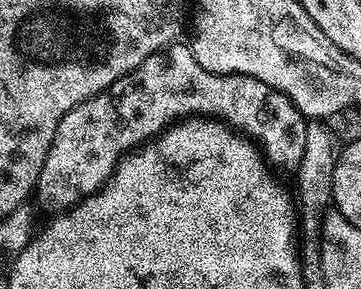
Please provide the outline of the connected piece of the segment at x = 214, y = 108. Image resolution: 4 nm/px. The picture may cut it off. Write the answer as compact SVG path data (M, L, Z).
M177 42L163 52L156 52L146 58L146 62L142 62L130 74L118 78L118 82L110 85L105 92L99 92L94 98L79 104L64 115L62 122L58 122L58 130L54 130L54 142L46 154L46 162L42 162L42 174L36 183L34 200L40 203L42 211L52 212L48 214L68 211L87 196L93 196L111 178L117 164L129 152L156 139L173 124L189 118L215 118L247 136L258 145L265 161L273 169L296 170L302 162L309 121L287 96L258 78L208 73L190 58L189 49L183 43Z

